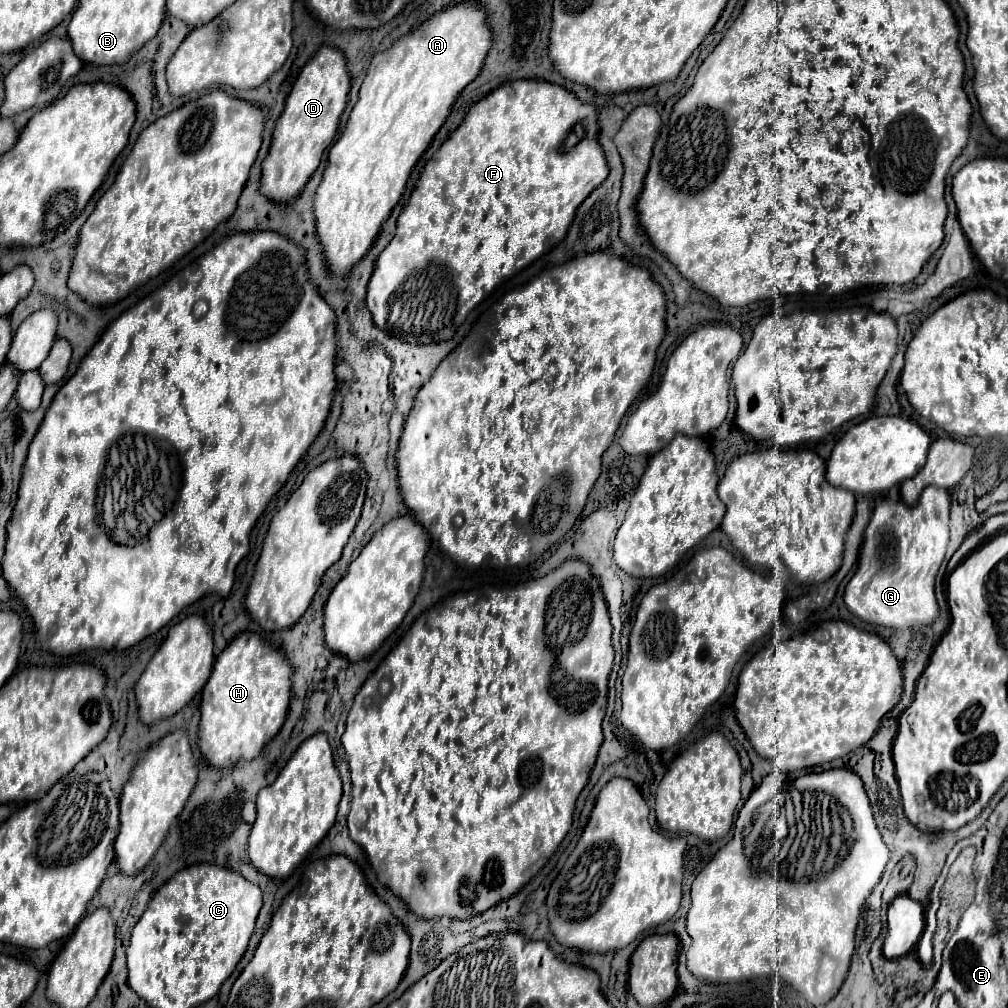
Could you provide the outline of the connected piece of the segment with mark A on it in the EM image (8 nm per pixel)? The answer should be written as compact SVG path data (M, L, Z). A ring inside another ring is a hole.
M457 3L395 41L393 47L381 53L381 57L373 57L359 91L361 97L349 115L343 135L329 151L329 163L313 199L317 235L327 267L333 275L349 275L351 267L357 265L375 243L391 209L401 199L417 159L445 123L461 89L479 75L489 49L491 31L485 19L485 9L477 7L477 3Z

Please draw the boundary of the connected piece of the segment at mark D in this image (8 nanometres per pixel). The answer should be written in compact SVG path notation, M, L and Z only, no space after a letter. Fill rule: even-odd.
M321 47L303 67L285 101L285 109L273 129L273 143L263 161L261 193L273 203L293 201L319 167L325 149L331 145L341 113L347 105L351 77L347 73L345 55L333 47Z

